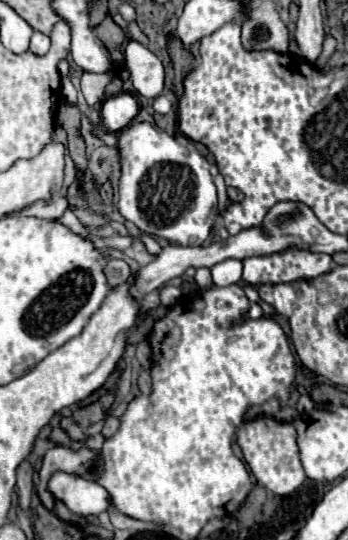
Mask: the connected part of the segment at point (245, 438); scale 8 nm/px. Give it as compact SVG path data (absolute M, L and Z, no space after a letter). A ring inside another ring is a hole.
M268 415L246 421L238 429L238 443L254 477L274 495L290 495L304 483L304 469L296 455L296 429L292 423L280 423Z

